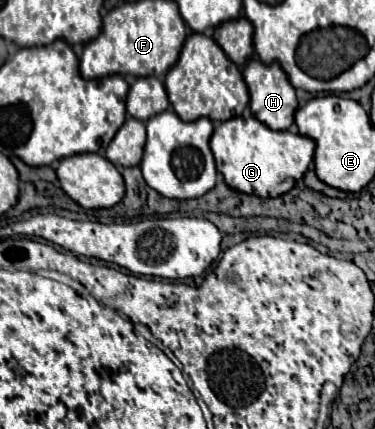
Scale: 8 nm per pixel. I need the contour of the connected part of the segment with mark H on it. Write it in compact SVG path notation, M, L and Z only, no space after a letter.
M252 59L246 65L242 75L244 75L244 81L246 81L248 91L250 91L250 109L256 115L256 119L262 121L264 125L268 125L270 129L276 129L276 131L288 129L294 123L294 111L298 107L298 101L296 101L296 91L290 85L282 67L278 63L264 65L262 61Z

